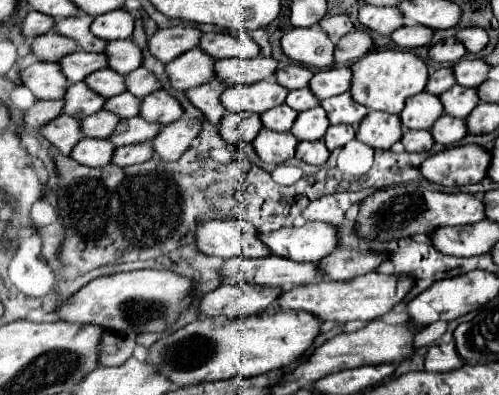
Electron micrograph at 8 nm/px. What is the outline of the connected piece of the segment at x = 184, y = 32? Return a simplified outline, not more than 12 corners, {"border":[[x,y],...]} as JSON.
{"border":[[178,24],[148,40],[150,54],[170,62],[196,48],[202,32]]}

